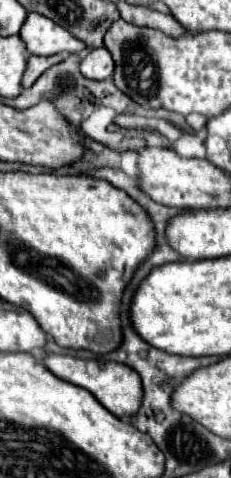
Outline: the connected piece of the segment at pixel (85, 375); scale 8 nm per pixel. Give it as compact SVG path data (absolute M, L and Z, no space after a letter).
M47 352L43 356L43 364L61 380L71 382L89 390L111 414L117 418L127 418L135 408L139 408L139 396L143 396L143 388L139 388L139 374L121 362L105 362L105 360L83 360L69 354L53 354Z

